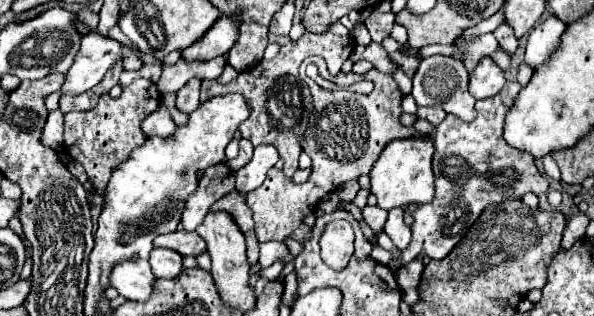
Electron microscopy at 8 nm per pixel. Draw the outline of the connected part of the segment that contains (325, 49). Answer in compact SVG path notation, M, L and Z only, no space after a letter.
M341 22L330 26L330 30L314 36L312 32L306 32L300 40L290 40L284 44L280 54L274 60L262 60L258 66L242 70L236 80L228 84L220 84L216 80L204 80L200 100L206 102L210 96L218 94L242 94L250 106L248 120L242 122L242 138L248 138L254 146L258 144L274 144L280 152L280 158L284 160L284 174L292 176L298 170L298 158L302 154L300 140L308 128L308 120L312 116L312 96L310 88L300 80L298 66L304 58L318 54L326 60L332 74L338 74L342 64L348 60L348 56L354 50L354 42L350 40L350 31L344 28Z

